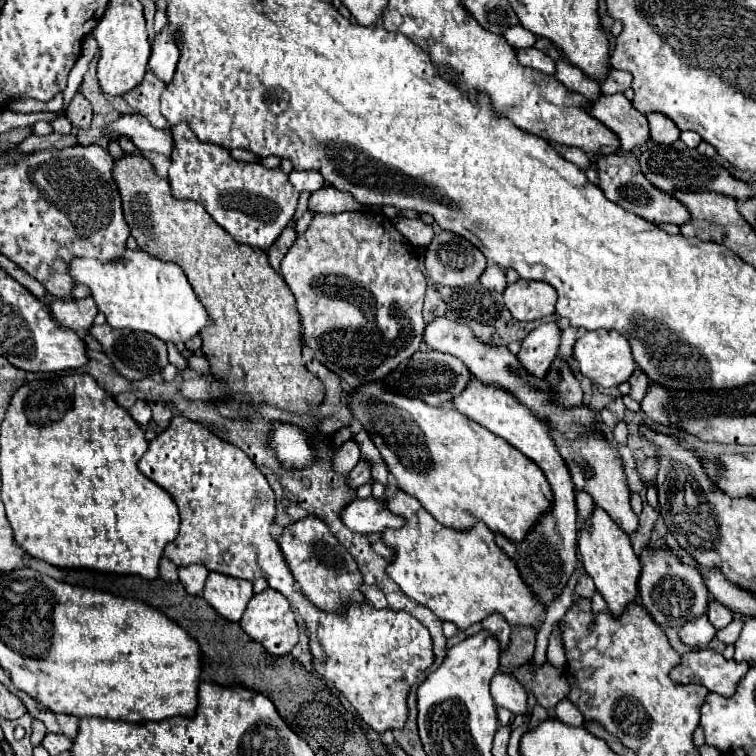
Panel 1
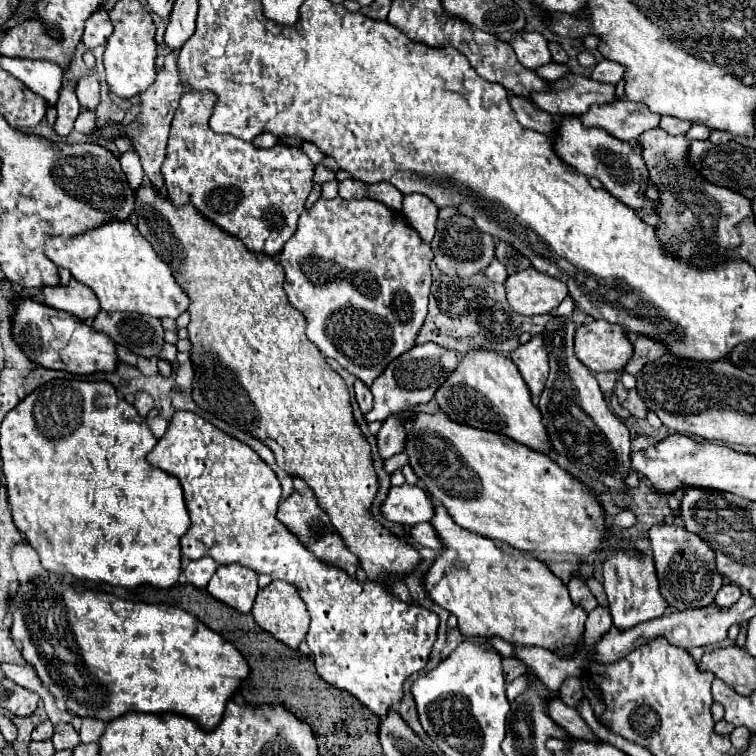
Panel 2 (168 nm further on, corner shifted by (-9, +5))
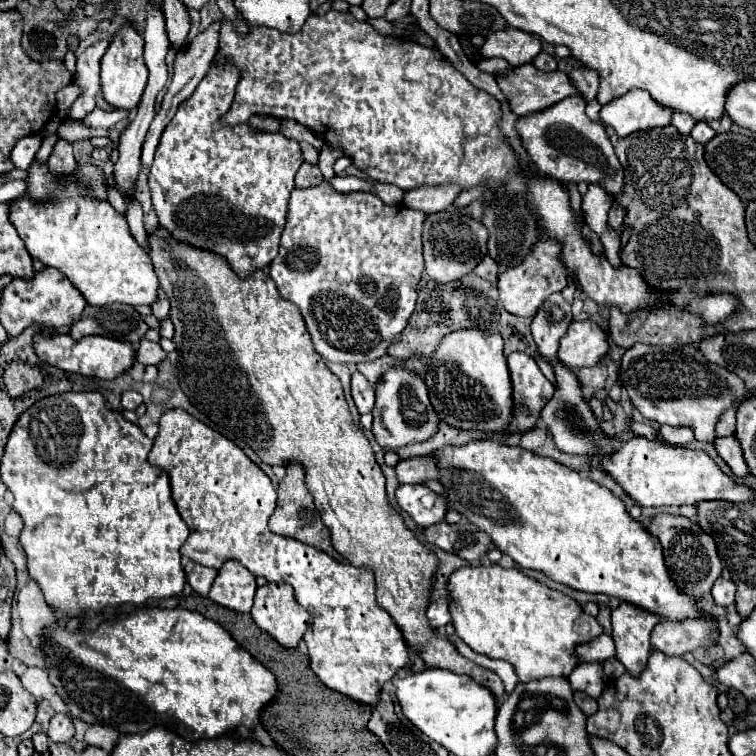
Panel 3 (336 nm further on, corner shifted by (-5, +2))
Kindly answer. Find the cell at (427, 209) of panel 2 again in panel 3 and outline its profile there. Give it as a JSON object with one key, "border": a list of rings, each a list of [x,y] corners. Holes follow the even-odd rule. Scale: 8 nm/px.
{"border":[[[456,184],[414,188],[404,194],[404,206],[416,208],[424,214],[432,214],[432,212],[436,214],[436,212],[442,212],[448,206],[452,206],[458,192],[460,192],[460,186],[456,186]]]}

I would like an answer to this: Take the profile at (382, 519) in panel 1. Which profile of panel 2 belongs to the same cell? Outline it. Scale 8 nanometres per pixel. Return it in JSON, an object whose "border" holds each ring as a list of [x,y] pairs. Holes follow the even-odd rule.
{"border":[[[400,485],[390,487],[388,499],[382,505],[382,513],[388,521],[402,523],[402,525],[418,525],[432,519],[434,503],[430,495],[418,485]]]}

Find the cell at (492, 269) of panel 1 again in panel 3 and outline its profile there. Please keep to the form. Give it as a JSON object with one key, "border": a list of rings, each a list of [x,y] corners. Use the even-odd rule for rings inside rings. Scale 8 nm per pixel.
{"border":[[[486,256],[486,258],[480,262],[480,266],[476,266],[474,274],[478,274],[480,278],[496,284],[496,280],[498,280],[498,264],[496,264],[490,256]]]}

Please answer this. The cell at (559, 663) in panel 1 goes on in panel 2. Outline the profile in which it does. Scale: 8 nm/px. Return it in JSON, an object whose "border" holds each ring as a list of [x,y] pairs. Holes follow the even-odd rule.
{"border":[[[574,577],[570,583],[568,583],[568,591],[570,591],[570,597],[576,605],[580,605],[584,611],[592,611],[598,607],[594,595],[590,593],[590,589],[586,587],[584,581],[580,581],[580,577]]]}

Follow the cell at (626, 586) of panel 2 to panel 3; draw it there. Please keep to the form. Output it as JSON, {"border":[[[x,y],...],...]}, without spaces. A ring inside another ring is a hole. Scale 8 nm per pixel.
{"border":[[[618,602],[618,606],[612,608],[612,638],[616,644],[616,658],[626,666],[630,674],[640,674],[640,670],[644,670],[648,654],[652,652],[650,632],[660,620],[662,616],[656,616],[644,608],[632,606],[630,602]]]}

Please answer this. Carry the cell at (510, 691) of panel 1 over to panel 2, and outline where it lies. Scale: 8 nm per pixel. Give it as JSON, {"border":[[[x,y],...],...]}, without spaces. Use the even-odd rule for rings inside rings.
{"border":[[[560,699],[548,701],[546,711],[548,711],[548,715],[550,715],[562,729],[566,729],[574,739],[600,741],[600,739],[592,733],[592,729],[586,725],[586,721],[580,717],[580,713],[578,713],[574,707],[564,705]]]}

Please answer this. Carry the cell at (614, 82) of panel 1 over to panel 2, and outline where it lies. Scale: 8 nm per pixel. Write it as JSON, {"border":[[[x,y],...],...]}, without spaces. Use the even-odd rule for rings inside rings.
{"border":[[[598,61],[592,69],[592,75],[590,75],[594,81],[602,81],[602,83],[610,83],[610,85],[616,85],[622,77],[624,77],[624,67],[614,63],[614,61]]]}

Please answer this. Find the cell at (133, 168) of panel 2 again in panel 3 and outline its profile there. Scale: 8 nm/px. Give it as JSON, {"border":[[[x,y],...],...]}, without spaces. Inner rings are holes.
{"border":[[[130,196],[130,202],[126,202],[126,220],[128,220],[128,226],[130,226],[130,232],[132,236],[136,238],[136,242],[146,248],[146,230],[144,230],[144,224],[142,224],[142,206],[140,202]]]}

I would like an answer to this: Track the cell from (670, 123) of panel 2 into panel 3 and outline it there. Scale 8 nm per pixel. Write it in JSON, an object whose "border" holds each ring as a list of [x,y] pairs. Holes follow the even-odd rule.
{"border":[[[672,114],[672,126],[680,132],[680,134],[690,134],[692,126],[696,122],[692,122],[692,118],[688,118],[688,114]]]}

